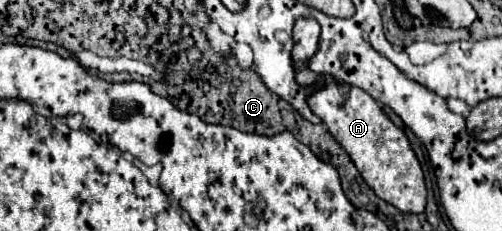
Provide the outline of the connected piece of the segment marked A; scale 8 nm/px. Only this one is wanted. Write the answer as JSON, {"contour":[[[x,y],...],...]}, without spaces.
{"contour":[[[325,76],[325,88],[309,96],[309,108],[327,124],[331,136],[347,150],[363,180],[381,200],[409,214],[419,214],[425,210],[427,188],[415,152],[411,150],[403,130],[399,130],[383,114],[383,110],[365,90],[343,86],[341,82]]]}

